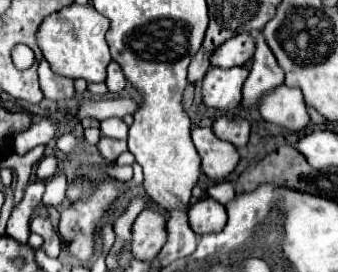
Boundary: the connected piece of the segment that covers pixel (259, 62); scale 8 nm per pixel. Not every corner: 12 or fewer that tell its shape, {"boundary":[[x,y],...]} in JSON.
{"boundary":[[260,32],[242,106],[254,108],[284,84],[284,70]]}

